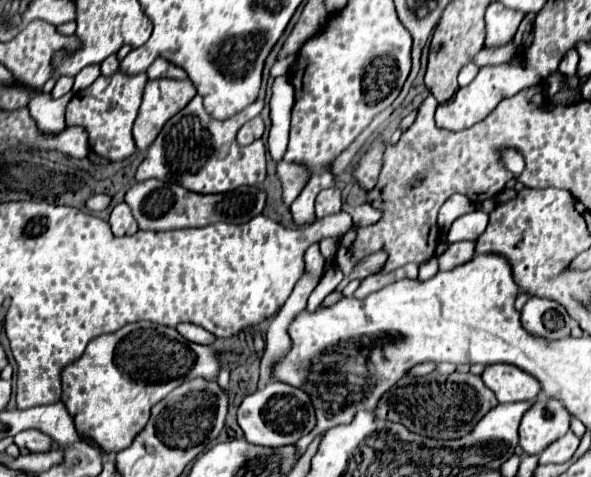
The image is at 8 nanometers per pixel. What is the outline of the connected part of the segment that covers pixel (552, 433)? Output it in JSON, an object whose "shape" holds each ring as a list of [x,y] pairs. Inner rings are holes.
{"shape":[[[545,395],[525,413],[519,427],[519,445],[527,455],[539,455],[553,441],[569,431],[571,415],[561,401],[547,399]]]}

